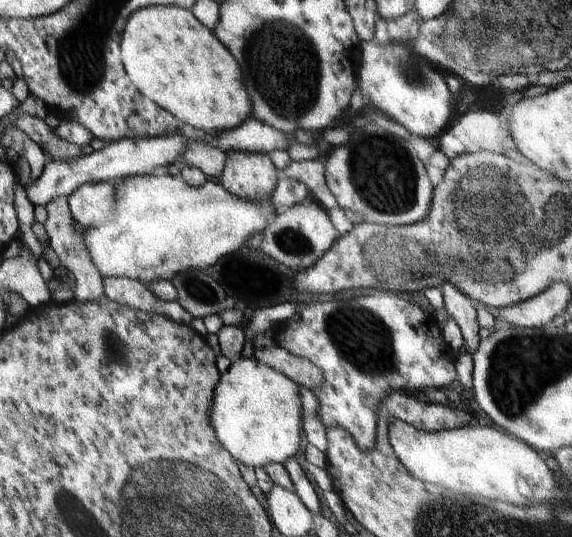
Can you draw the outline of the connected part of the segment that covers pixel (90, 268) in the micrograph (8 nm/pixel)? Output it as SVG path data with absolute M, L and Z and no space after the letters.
M58 196L51 199L45 205L47 211L47 220L43 223L49 239L49 247L54 249L62 265L74 275L73 299L74 302L93 302L105 295L103 286L103 277L98 273L94 264L90 261L85 248L83 237L74 229L75 219L72 217L67 199L64 196Z

